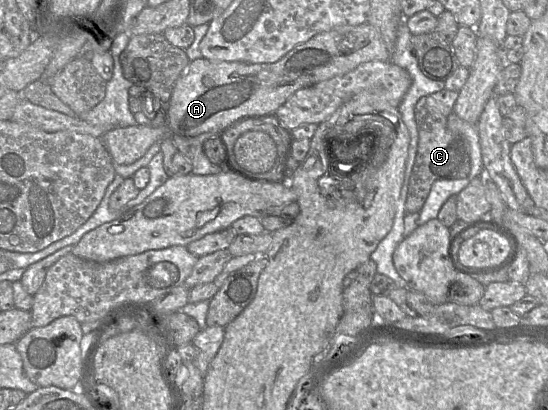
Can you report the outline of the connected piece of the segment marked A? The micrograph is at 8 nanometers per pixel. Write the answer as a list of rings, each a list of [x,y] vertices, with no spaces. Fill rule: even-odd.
[[[365,23],[340,25],[317,34],[274,63],[213,61],[204,57],[195,59],[190,61],[174,85],[167,103],[164,125],[117,127],[104,133],[101,139],[113,162],[130,165],[154,143],[171,138],[174,134],[197,136],[210,131],[220,132],[247,117],[265,116],[276,112],[299,89],[343,75],[365,62],[390,61],[391,56],[378,28]]]

